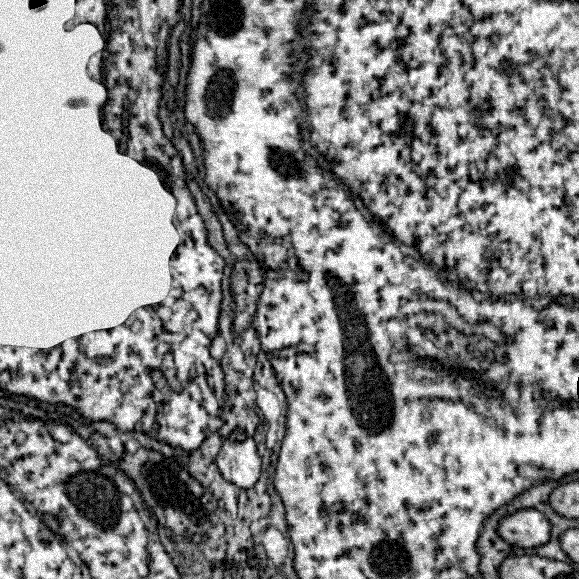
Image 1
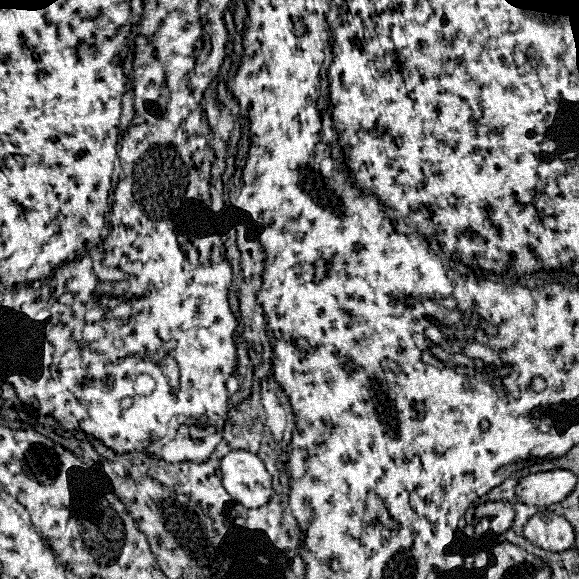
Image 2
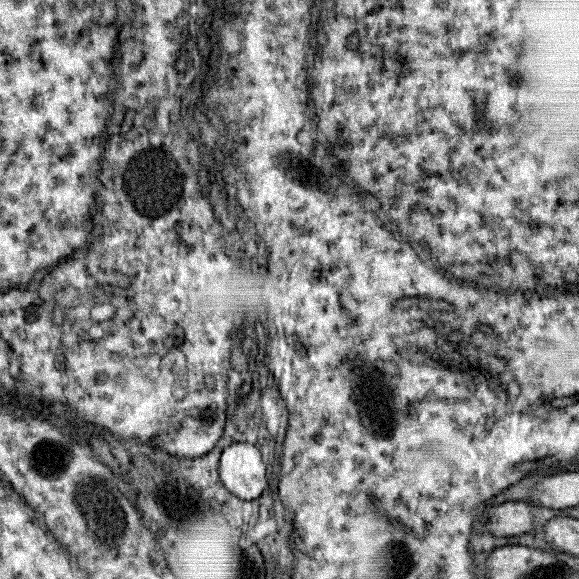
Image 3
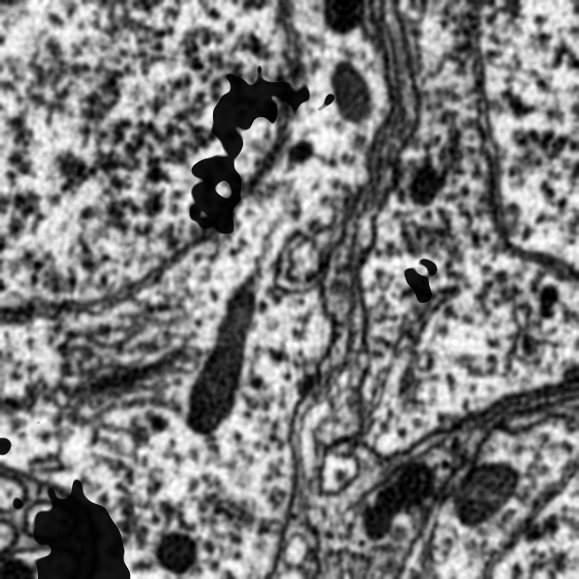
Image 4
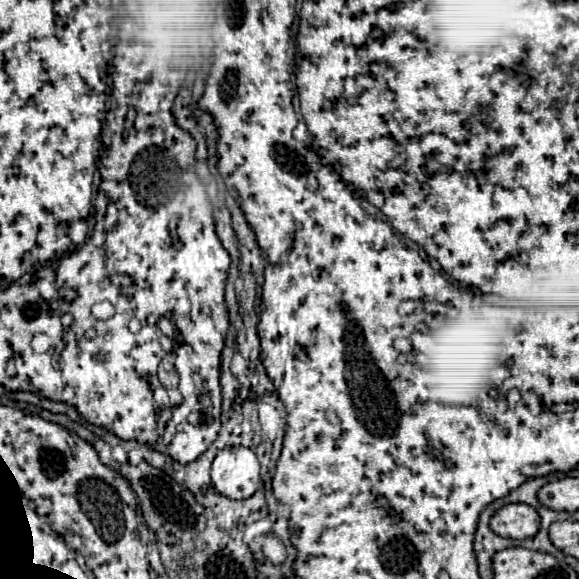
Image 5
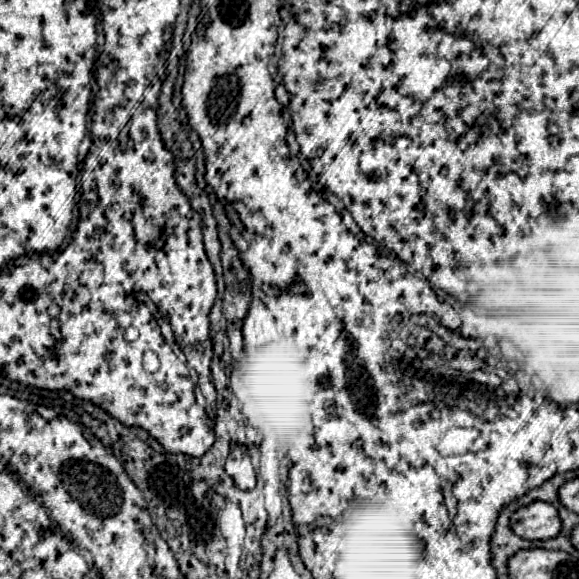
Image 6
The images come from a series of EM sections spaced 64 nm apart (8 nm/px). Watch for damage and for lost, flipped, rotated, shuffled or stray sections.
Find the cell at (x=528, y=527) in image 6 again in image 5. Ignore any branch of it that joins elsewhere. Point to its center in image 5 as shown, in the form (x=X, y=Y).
(x=517, y=521)

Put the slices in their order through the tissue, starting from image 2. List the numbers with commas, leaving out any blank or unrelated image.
2, 3, 5, 1, 4, 6

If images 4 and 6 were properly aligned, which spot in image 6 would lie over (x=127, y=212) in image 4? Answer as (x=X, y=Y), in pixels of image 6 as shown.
(x=451, y=212)

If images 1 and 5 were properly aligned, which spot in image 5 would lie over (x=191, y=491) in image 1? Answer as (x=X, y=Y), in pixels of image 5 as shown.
(x=186, y=500)

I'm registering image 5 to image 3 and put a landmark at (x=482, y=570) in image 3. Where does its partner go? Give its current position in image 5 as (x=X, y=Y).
(x=483, y=571)

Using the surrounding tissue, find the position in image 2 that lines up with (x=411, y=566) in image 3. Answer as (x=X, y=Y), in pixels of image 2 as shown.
(x=418, y=569)

